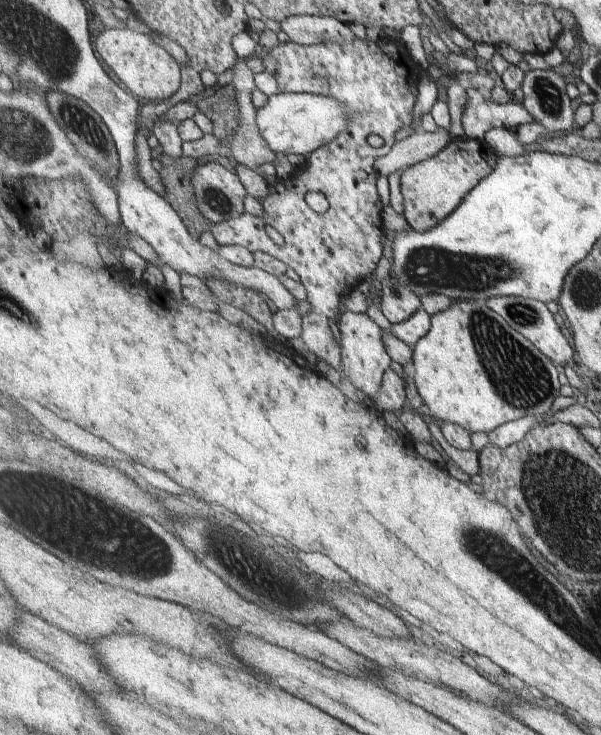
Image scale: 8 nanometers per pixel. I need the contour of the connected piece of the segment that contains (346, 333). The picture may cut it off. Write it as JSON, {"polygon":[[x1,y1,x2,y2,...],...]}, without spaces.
{"polygon":[[343,310,339,318,339,337,342,342,341,358,344,359,347,379,371,399,381,391,384,374,391,366,391,356,385,350,385,330,379,328,365,313]]}

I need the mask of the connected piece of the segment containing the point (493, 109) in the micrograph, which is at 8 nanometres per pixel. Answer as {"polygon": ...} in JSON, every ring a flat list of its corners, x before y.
{"polygon":[[475,89,468,90,468,105,462,116,466,136,485,143,486,134,492,128,513,129,525,123,537,123,533,114,523,103,512,100,499,104,492,98,485,98]]}

